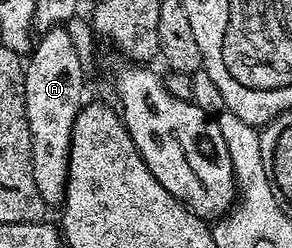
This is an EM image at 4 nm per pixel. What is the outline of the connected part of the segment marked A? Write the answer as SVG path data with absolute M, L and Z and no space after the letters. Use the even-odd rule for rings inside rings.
M67 28L46 29L39 37L24 66L26 115L32 136L34 183L42 194L45 206L52 207L63 202L64 192L68 186L68 156L72 146L74 123L86 101L86 74L78 61L74 40L70 39Z

